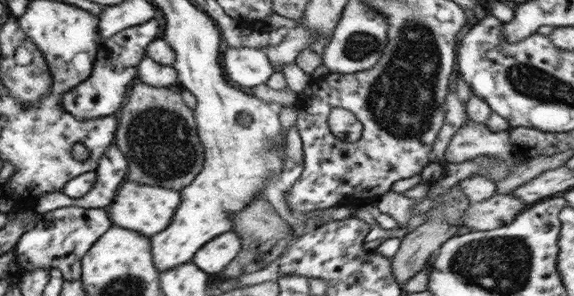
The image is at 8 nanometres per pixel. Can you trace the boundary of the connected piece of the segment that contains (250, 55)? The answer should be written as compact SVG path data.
M228 47L223 53L223 71L227 81L240 89L265 84L274 69L264 49Z

